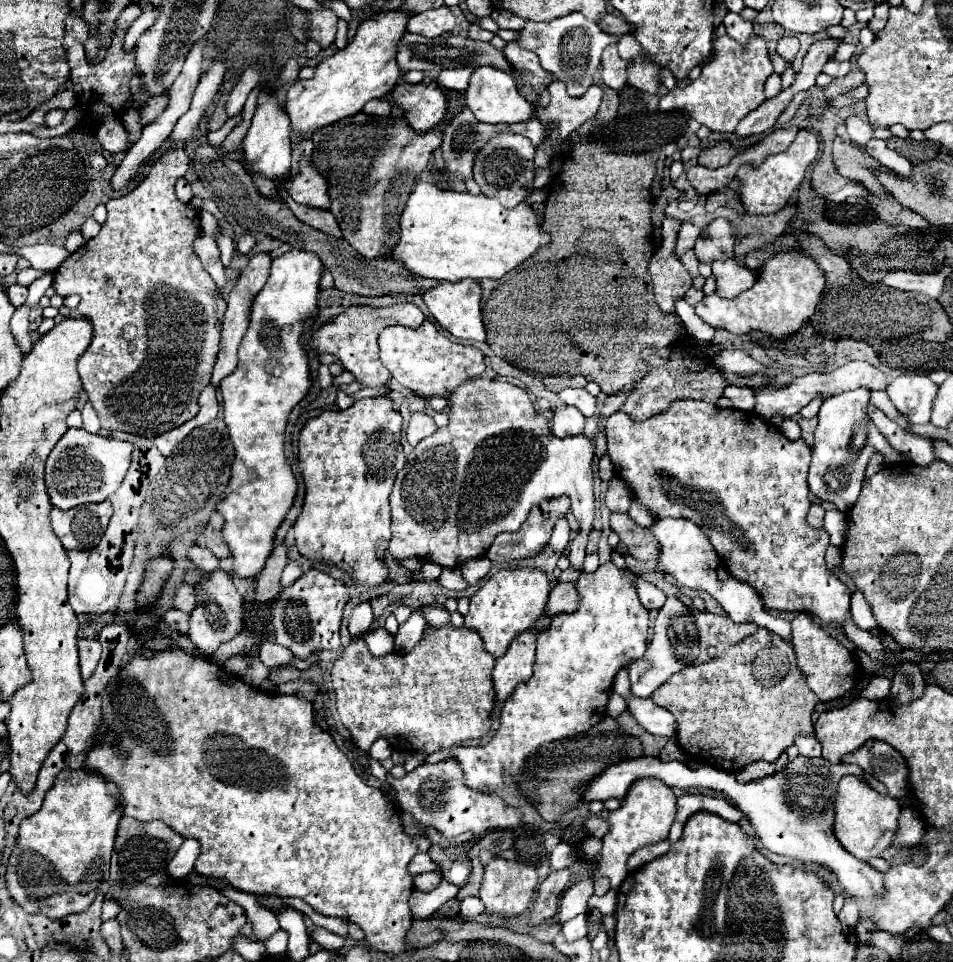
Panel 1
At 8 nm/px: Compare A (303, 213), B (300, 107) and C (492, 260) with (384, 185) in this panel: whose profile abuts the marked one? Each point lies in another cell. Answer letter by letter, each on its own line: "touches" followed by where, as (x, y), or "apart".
A: touches (337, 222)
B: touches (335, 122)
C: touches (399, 221)

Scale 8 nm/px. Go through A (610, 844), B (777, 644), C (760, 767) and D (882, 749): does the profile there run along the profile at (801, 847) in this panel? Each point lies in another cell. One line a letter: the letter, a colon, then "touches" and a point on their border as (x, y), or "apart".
A: touches (647, 778)
B: touches (718, 767)
C: touches (753, 779)
D: touches (859, 766)

